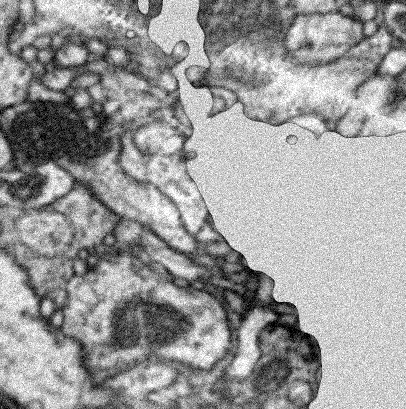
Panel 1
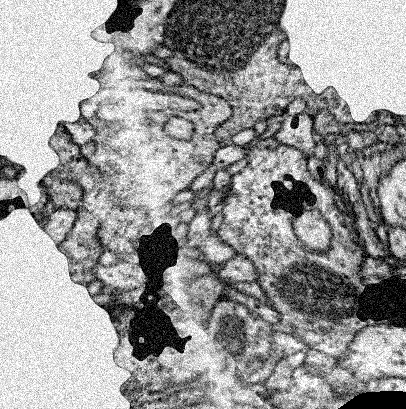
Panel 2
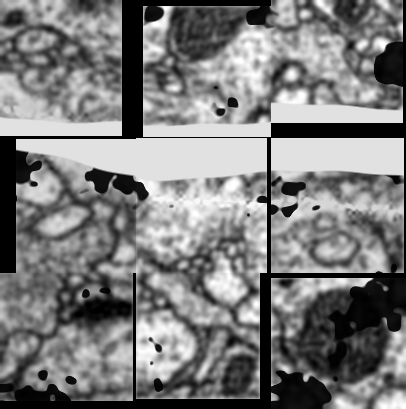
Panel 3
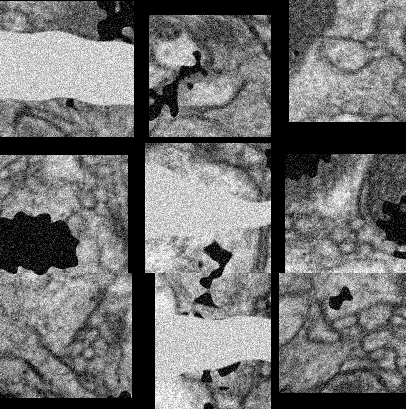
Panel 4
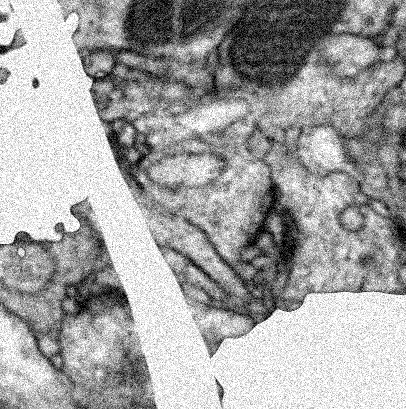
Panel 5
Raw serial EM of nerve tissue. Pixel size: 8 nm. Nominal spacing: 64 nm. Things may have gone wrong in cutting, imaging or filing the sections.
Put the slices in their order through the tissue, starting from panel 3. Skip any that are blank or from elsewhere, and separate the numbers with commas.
3, 2, 4, 5, 1

